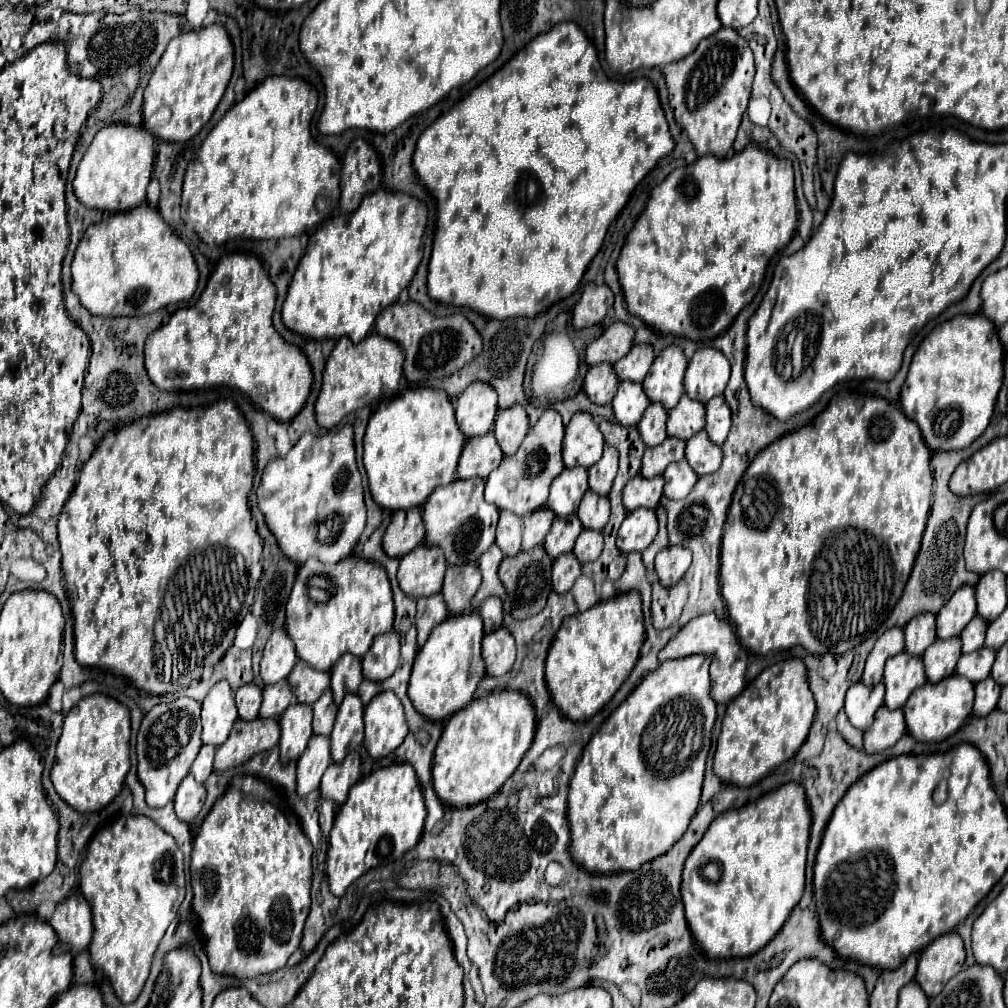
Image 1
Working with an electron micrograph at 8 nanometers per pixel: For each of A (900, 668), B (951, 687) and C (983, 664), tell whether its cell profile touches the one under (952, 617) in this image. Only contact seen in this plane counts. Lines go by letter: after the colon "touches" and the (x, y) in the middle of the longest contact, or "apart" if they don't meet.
A: apart
B: apart
C: apart

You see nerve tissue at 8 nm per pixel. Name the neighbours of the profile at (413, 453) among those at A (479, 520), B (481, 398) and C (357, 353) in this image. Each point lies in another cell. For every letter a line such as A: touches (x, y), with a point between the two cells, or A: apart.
A: touches (434, 490)
B: touches (456, 422)
C: touches (388, 397)

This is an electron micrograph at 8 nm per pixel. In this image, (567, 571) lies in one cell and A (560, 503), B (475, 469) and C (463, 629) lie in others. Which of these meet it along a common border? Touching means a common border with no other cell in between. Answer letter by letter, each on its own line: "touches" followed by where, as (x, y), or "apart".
A: apart
B: apart
C: apart

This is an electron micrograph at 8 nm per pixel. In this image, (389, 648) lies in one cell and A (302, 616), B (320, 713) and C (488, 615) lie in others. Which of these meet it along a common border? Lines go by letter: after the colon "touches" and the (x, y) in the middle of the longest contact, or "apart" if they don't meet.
A: touches (374, 639)
B: apart
C: apart

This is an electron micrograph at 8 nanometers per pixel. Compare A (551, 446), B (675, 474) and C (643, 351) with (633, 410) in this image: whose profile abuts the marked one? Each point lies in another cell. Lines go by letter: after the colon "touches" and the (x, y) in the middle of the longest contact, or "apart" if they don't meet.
A: apart
B: apart
C: touches (631, 380)

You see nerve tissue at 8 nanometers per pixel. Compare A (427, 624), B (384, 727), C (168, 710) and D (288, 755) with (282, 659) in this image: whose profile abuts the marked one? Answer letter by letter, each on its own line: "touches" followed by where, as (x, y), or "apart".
A: apart
B: apart
C: apart
D: apart

